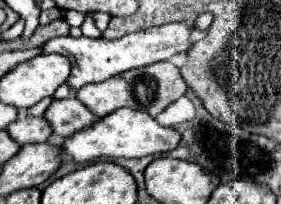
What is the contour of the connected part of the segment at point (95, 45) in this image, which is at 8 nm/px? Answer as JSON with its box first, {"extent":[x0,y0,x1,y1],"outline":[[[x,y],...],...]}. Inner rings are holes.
{"extent":[43,22,193,92],"outline":[[[173,22],[173,24],[163,24],[159,28],[147,28],[139,30],[133,34],[127,34],[119,40],[105,40],[105,38],[73,38],[73,36],[63,36],[63,38],[53,38],[47,44],[43,44],[43,52],[55,52],[55,54],[65,54],[71,60],[71,76],[67,78],[67,86],[71,92],[77,92],[79,88],[87,84],[97,84],[105,82],[117,74],[123,74],[127,70],[143,68],[153,62],[169,60],[173,54],[187,52],[191,48],[191,32],[193,24],[191,22]]]}

